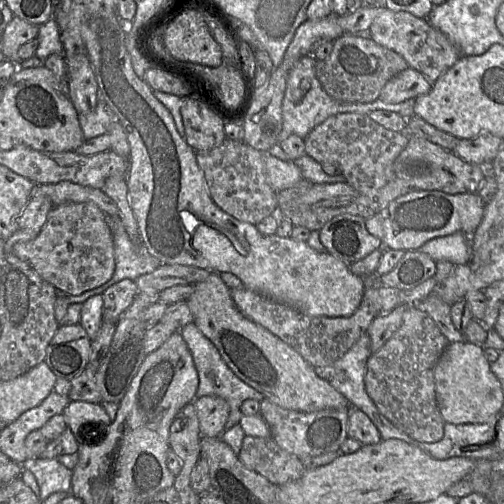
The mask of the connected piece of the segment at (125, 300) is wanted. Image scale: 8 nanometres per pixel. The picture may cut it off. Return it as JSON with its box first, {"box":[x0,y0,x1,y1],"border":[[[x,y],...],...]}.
{"box":[103,279,139,324],"border":[[[123,279],[110,287],[103,293],[103,321],[114,324],[120,315],[132,304],[139,289],[136,281]]]}

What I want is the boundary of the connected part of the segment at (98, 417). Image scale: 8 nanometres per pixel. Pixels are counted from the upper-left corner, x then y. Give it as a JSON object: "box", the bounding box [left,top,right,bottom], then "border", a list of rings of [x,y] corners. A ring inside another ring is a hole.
{"box":[62,401,112,444],"border":[[[70,401],[62,415],[79,444],[89,442],[90,433],[95,431],[94,427],[107,427],[112,422],[101,404],[85,401]],[[86,429],[88,429],[88,435]]]}

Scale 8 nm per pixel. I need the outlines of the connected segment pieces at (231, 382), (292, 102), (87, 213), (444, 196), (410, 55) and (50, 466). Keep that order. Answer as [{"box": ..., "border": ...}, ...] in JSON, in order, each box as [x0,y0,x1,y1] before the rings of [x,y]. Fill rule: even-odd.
[{"box":[180,323,264,431],"border":[[[194,323],[185,325],[180,331],[181,336],[185,340],[195,367],[198,371],[199,385],[196,398],[202,396],[218,396],[223,398],[229,405],[229,416],[224,427],[224,431],[239,423],[241,416],[240,406],[246,399],[254,399],[258,402],[264,400],[263,394],[244,383],[234,372],[227,366],[215,345],[198,329]]]},{"box":[279,54,415,142],"border":[[[312,54],[303,56],[290,72],[286,90],[282,102],[282,129],[279,134],[279,142],[290,135],[297,135],[304,139],[316,126],[324,122],[328,117],[338,113],[359,113],[368,115],[373,110],[391,111],[403,118],[411,118],[414,115],[415,99],[409,99],[397,104],[385,103],[379,98],[370,103],[342,103],[329,96],[316,77],[316,59]],[[301,80],[309,82],[308,91],[300,90]]]},{"box":[11,202,115,295],"border":[[[69,202],[54,206],[38,236],[14,244],[11,253],[27,262],[57,290],[70,295],[102,286],[115,271],[114,241],[107,215],[91,202]]]},{"box":[365,190,485,250],"border":[[[411,190],[391,201],[379,213],[365,219],[365,226],[369,233],[381,240],[385,250],[418,250],[433,238],[448,236],[455,232],[472,235],[482,221],[485,205],[478,193],[448,194],[438,190]]]},{"box":[368,8,465,83],"border":[[[387,8],[375,9],[375,18],[368,29],[369,37],[402,56],[408,67],[423,74],[430,82],[434,83],[460,58],[465,57],[427,18],[417,18],[408,12],[394,12]]]},{"box":[21,458,73,501],"border":[[[55,458],[27,459],[21,467],[22,470],[28,470],[35,476],[40,489],[40,501],[55,492],[69,494],[73,472]]]}]

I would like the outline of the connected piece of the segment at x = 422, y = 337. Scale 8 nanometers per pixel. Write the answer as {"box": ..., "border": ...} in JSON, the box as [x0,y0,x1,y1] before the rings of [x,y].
{"box":[364,306,449,443],"border":[[[408,306],[399,329],[368,358],[364,378],[368,395],[396,428],[415,440],[434,443],[443,438],[445,421],[436,400],[434,371],[449,343],[425,311]]]}

